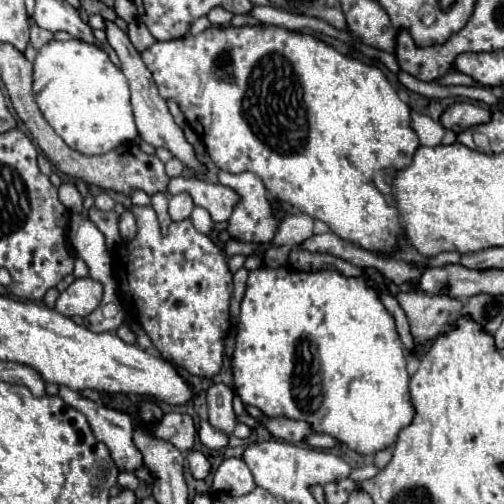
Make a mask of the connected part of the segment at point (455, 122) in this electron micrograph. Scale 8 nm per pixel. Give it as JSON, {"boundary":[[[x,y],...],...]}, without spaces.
{"boundary":[[[457,103],[445,109],[445,113],[441,115],[441,125],[455,133],[461,133],[465,129],[471,129],[475,125],[483,125],[489,121],[491,121],[491,111],[471,103]]]}

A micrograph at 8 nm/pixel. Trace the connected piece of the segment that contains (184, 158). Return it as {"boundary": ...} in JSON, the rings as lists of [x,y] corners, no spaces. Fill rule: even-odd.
{"boundary":[[[105,21],[105,33],[107,33],[109,45],[115,49],[115,53],[121,59],[121,71],[127,77],[129,87],[131,87],[131,105],[133,105],[133,115],[135,115],[135,125],[137,125],[139,137],[143,141],[147,141],[149,145],[153,145],[153,147],[165,147],[165,149],[169,149],[173,153],[173,157],[177,157],[181,163],[193,167],[197,173],[203,173],[205,167],[197,161],[195,151],[185,141],[181,127],[175,125],[175,121],[173,121],[173,117],[171,117],[171,113],[169,113],[169,109],[165,105],[165,99],[159,95],[157,85],[153,83],[151,71],[147,71],[147,67],[145,67],[139,51],[133,47],[133,43],[127,37],[127,33],[123,29],[119,29],[113,21]]]}

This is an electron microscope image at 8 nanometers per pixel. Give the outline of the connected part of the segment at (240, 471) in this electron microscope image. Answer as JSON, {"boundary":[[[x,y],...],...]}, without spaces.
{"boundary":[[[225,459],[221,463],[221,467],[217,469],[215,477],[213,477],[213,485],[211,485],[211,493],[217,491],[225,491],[229,495],[247,495],[255,489],[255,481],[253,475],[249,471],[249,467],[245,465],[243,459]]]}

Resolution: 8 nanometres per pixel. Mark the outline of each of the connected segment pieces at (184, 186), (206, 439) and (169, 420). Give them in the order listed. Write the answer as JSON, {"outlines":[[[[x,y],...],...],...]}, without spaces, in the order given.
{"outlines":[[[[173,177],[169,181],[167,191],[171,195],[177,193],[189,193],[193,197],[193,203],[207,209],[211,219],[215,223],[225,223],[231,217],[231,211],[235,207],[235,203],[239,201],[237,193],[229,187],[223,185],[213,185],[213,183],[205,183],[197,177]]],[[[201,421],[201,425],[199,425],[199,439],[209,449],[221,449],[221,447],[227,447],[227,443],[229,443],[229,435],[217,431],[207,421]]],[[[165,413],[161,423],[153,427],[153,433],[161,439],[172,441],[173,444],[185,453],[190,451],[197,436],[197,427],[191,415],[185,413]]]]}

